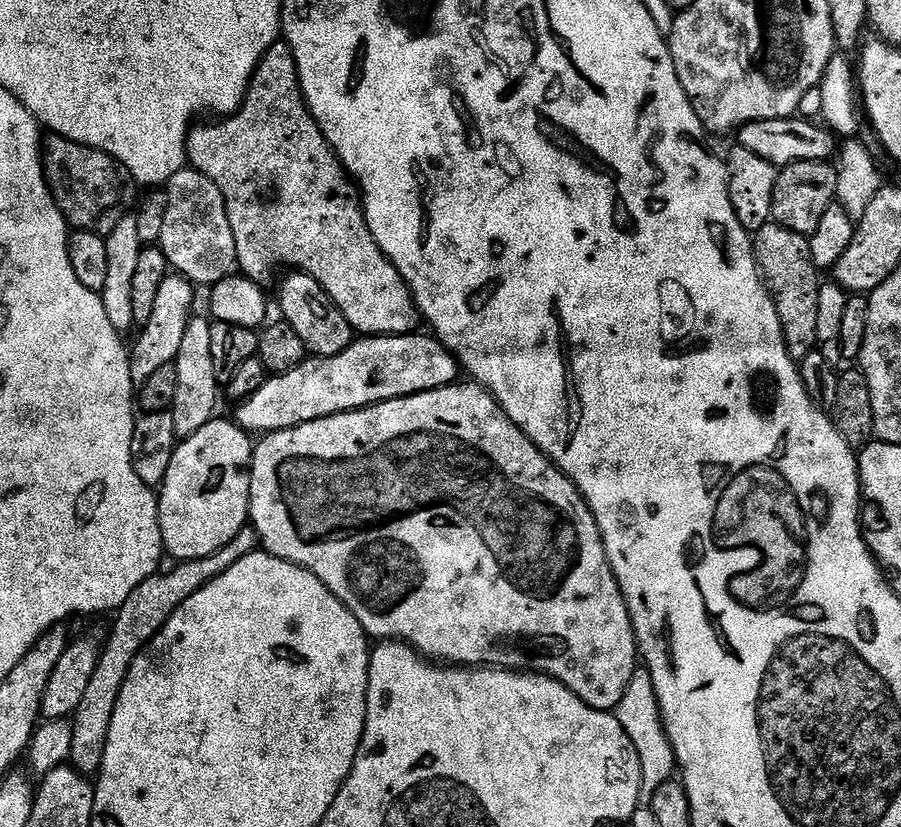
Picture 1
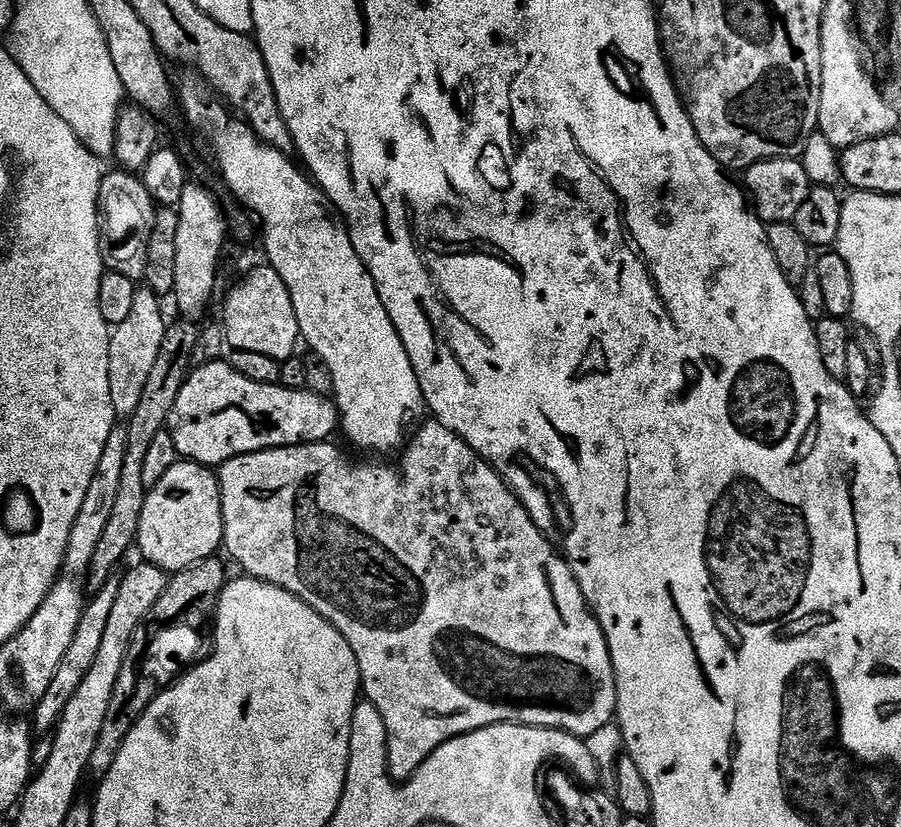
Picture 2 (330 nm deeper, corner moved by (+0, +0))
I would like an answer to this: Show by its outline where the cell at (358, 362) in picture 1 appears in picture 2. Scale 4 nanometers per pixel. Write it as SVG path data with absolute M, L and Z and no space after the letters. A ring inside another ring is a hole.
M209 362L196 367L188 373L188 381L182 386L182 394L178 394L178 402L174 402L174 410L168 419L167 431L172 433L177 457L185 460L193 460L196 464L205 466L219 466L232 460L235 456L245 456L251 452L261 452L267 448L289 448L295 444L319 444L327 441L332 431L337 431L340 423L339 411L331 399L327 396L319 396L314 392L309 392L304 388L285 388L283 384L259 384L250 382L250 378L242 378L227 362Z

